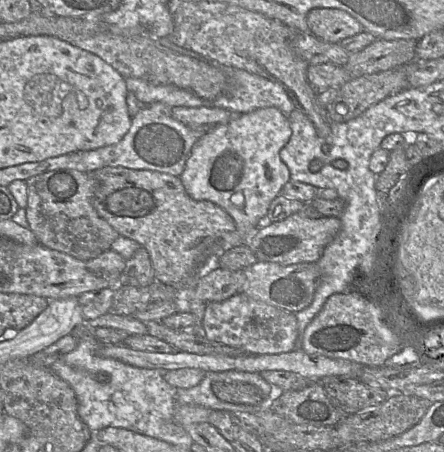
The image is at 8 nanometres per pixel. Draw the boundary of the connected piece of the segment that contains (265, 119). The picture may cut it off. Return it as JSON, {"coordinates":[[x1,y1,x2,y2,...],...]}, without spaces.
{"coordinates":[[275,107,235,114,228,123,204,131,194,144,180,176,186,192,194,200,211,201,223,208,235,221,236,230,242,234,243,241,248,242,250,233,266,221,273,199,280,195,282,187,291,179,290,171,280,157,280,151,291,134,288,117]]}

